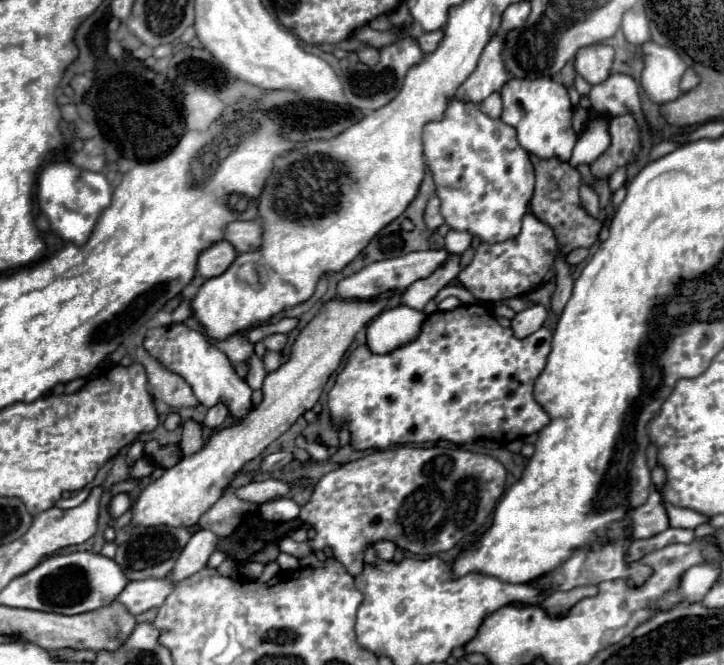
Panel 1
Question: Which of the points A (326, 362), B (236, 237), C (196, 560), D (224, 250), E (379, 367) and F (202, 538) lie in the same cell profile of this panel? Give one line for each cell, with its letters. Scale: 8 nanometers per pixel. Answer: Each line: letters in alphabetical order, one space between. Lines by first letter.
A
B
C F
D
E

